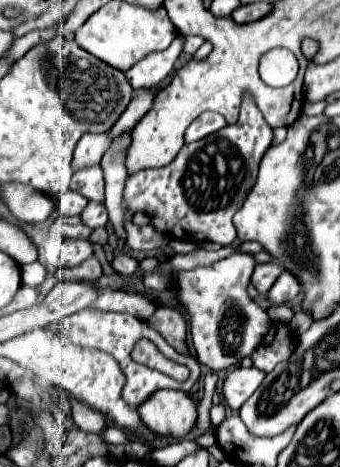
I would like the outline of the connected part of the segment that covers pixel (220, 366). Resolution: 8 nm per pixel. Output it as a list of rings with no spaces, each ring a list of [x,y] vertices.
[[[235,253],[215,261],[213,265],[201,265],[191,271],[175,273],[175,297],[189,315],[191,339],[197,361],[213,373],[227,371],[243,357],[249,357],[255,347],[259,347],[259,341],[263,341],[263,335],[267,335],[271,327],[269,315],[247,293],[253,267],[253,255]]]

